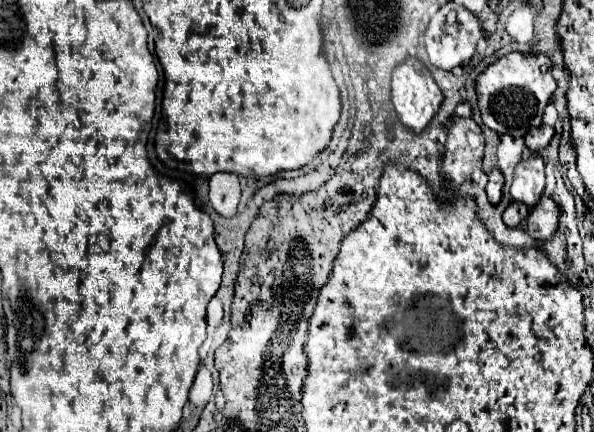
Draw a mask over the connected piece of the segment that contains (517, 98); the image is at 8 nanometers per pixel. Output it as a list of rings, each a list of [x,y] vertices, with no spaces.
[[[511,52],[495,60],[477,76],[477,82],[475,82],[483,124],[495,130],[497,134],[509,134],[513,138],[525,136],[525,146],[531,152],[541,152],[555,134],[553,126],[541,124],[543,110],[549,104],[555,92],[555,86],[557,82],[551,76],[551,60],[545,54]]]

